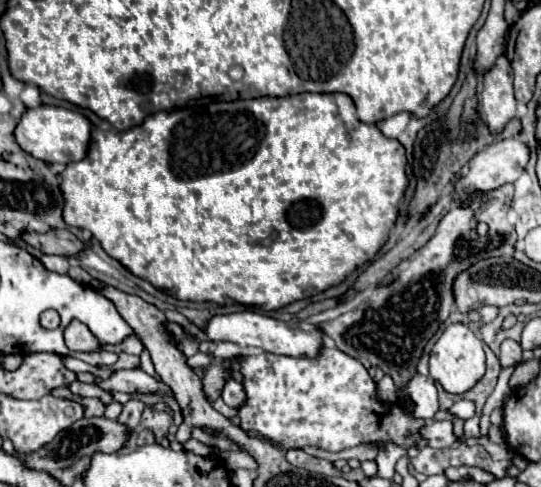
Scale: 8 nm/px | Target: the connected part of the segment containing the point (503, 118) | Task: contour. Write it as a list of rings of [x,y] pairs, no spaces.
[[[507,57],[497,59],[497,67],[483,75],[479,107],[485,115],[485,123],[491,133],[499,135],[505,125],[515,117],[515,97],[513,97],[513,69]]]

